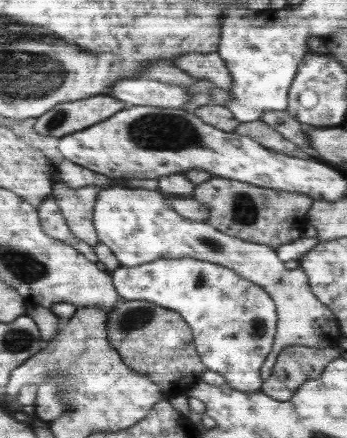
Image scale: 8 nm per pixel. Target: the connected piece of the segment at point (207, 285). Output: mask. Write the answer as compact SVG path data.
M193 258L156 259L136 267L120 266L111 276L119 292L119 303L145 300L180 312L192 328L192 334L197 341L196 350L209 370L219 372L226 379L226 383L237 391L261 391L261 369L272 351L277 314L275 302L260 285L245 279L231 268L210 263L209 260Z

